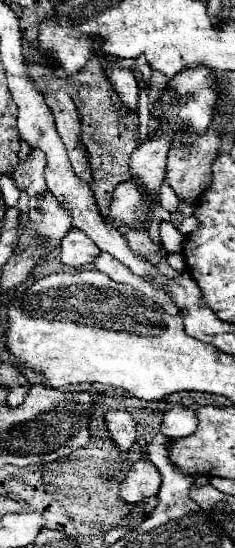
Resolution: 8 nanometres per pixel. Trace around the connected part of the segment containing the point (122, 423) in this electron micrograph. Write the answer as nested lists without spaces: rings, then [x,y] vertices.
[[[110,409],[104,415],[104,423],[106,423],[106,429],[108,429],[114,445],[122,453],[126,453],[132,447],[132,443],[136,441],[134,417],[128,411],[122,411],[122,409]]]

